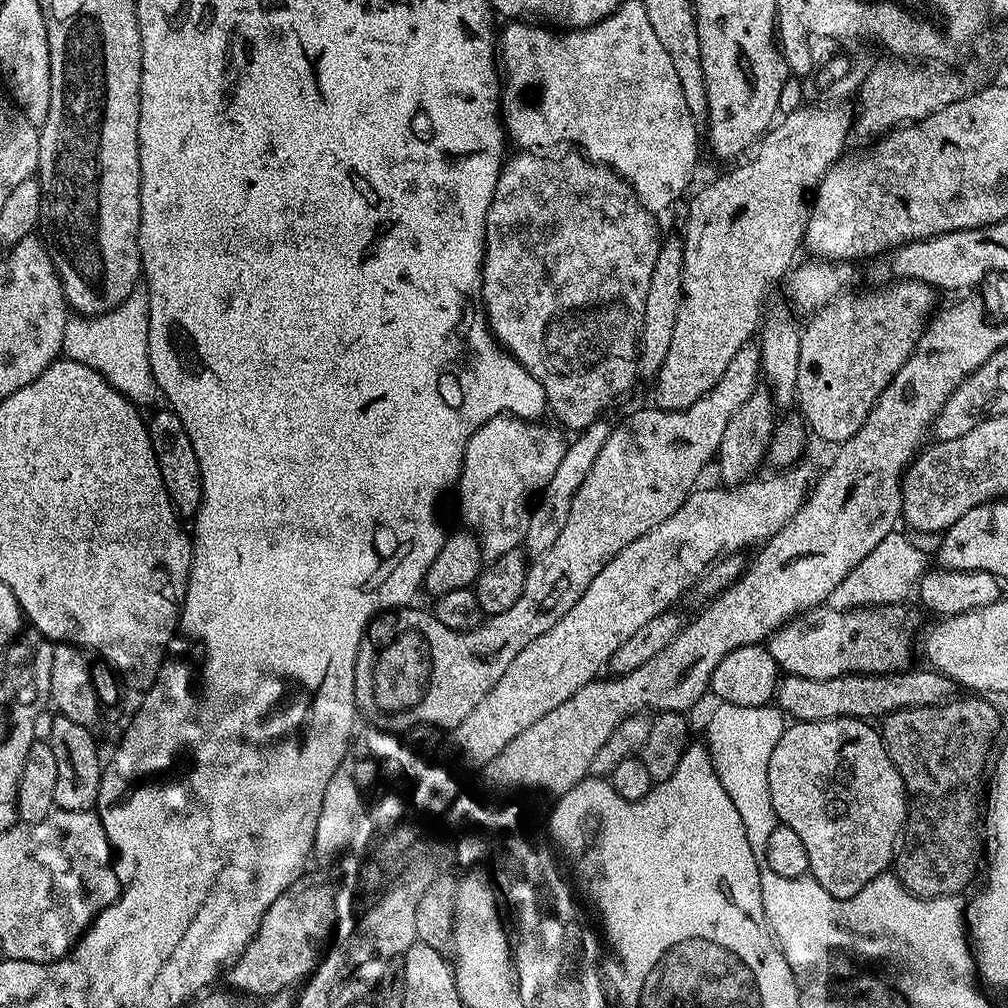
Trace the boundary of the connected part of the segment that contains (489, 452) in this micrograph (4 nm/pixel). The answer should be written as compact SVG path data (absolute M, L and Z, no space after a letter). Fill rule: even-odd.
M505 414L490 418L490 422L486 422L470 438L458 481L460 516L469 524L465 525L474 533L480 545L481 557L485 561L497 560L506 554L506 550L514 550L523 545L526 526L532 513L530 501L541 492L546 482L550 482L550 478L554 478L554 470L558 470L558 462L562 462L566 447L566 440L555 432L555 427L552 428L547 428L544 422L517 420Z

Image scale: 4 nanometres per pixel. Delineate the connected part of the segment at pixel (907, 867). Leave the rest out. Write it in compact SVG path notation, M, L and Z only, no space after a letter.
M957 695L943 704L934 706L903 708L890 713L882 720L884 745L902 778L904 793L908 796L908 813L904 819L904 829L900 831L900 839L896 842L894 875L899 878L907 892L921 896L923 900L939 896L960 896L963 888L975 878L976 871L979 868L981 871L982 868L981 792L986 784L984 767L987 764L989 767L990 757L997 743L996 735L1000 732L1000 712L988 701L991 699L983 695L965 695Z

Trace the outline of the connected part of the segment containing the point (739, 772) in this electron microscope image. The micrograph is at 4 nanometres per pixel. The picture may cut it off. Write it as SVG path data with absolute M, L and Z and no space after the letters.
M723 702L715 705L712 717L708 720L708 740L706 747L712 756L712 765L722 782L722 790L730 794L730 802L742 814L742 826L746 826L746 839L750 841L750 846L759 849L762 838L774 830L778 823L774 814L774 806L770 802L770 778L768 777L768 763L770 754L774 754L774 746L778 746L778 738L782 738L786 727L786 717L779 708L775 706L765 706L763 708L751 708L750 706L734 706Z

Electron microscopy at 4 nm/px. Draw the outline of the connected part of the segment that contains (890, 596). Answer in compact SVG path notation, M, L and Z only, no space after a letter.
M899 531L891 532L834 588L834 593L826 601L827 605L848 611L851 608L903 603L927 569L926 560L927 553L914 547L905 533L902 535Z

